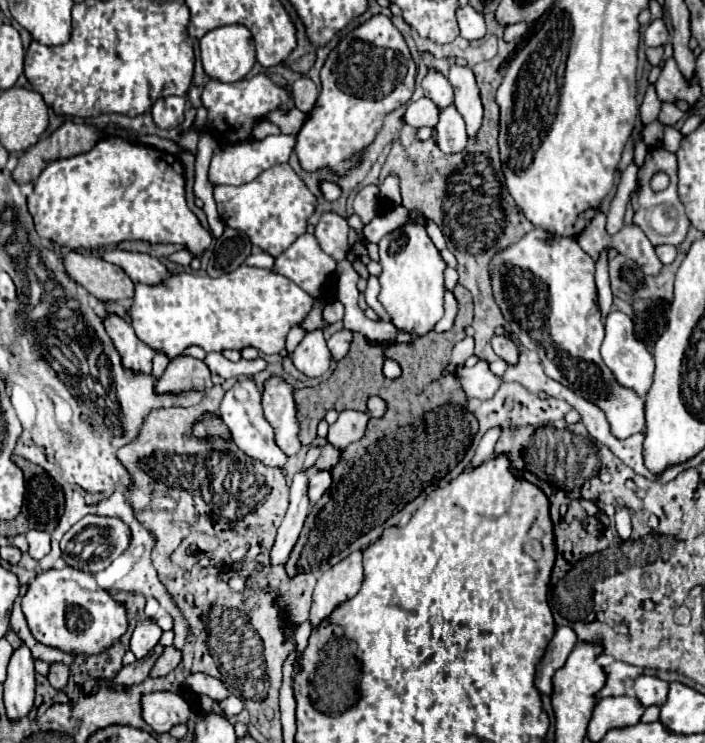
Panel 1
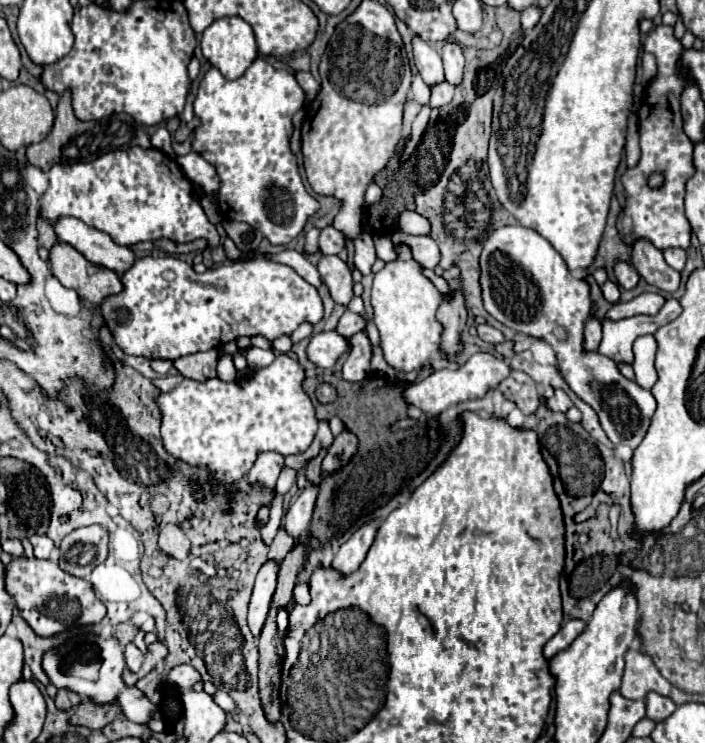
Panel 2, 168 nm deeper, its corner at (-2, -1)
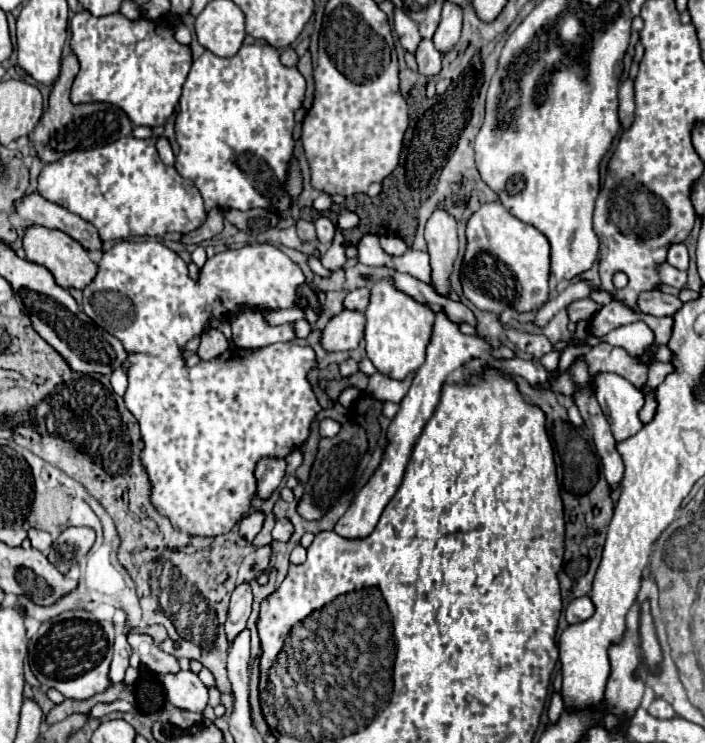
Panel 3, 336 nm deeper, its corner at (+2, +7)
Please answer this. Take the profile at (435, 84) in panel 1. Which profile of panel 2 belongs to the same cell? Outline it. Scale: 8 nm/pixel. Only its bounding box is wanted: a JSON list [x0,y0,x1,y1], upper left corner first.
[412,36,444,86]

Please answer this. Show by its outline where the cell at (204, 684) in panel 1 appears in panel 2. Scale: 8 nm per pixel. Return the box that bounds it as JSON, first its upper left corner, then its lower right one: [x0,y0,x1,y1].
[168,664,200,688]

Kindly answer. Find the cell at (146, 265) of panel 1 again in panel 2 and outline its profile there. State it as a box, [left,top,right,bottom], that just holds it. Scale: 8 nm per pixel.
[52,216,136,274]

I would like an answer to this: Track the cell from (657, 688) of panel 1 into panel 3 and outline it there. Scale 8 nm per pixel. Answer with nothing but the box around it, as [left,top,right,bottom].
[648,698,676,718]

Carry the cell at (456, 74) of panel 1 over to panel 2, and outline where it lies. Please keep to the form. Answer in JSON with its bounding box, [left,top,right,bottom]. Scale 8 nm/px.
[440,40,464,86]

